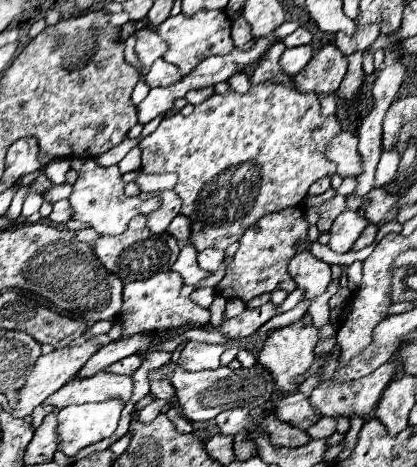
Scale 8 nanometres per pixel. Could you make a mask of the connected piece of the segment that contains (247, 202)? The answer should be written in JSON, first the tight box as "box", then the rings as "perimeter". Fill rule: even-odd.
{"box":[141,82,341,252],"perimeter":[[[261,82],[253,84],[247,94],[235,90],[229,94],[215,92],[203,104],[195,106],[189,116],[181,116],[179,112],[165,116],[159,128],[141,142],[141,168],[147,174],[175,172],[179,176],[173,190],[183,200],[181,214],[191,222],[189,244],[197,252],[205,248],[225,250],[259,218],[301,204],[313,182],[335,174],[335,166],[325,158],[323,150],[337,130],[341,130],[341,124],[335,116],[321,116],[315,92],[303,94],[295,86]]]}

